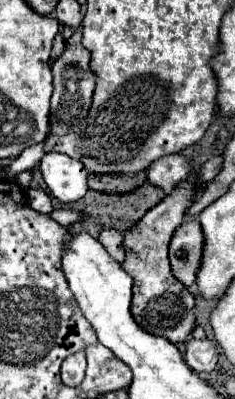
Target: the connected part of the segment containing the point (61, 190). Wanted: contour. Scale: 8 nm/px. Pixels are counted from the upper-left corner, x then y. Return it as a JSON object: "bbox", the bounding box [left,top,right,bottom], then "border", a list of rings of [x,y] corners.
{"bbox":[40,154,88,204],"border":[[[44,154],[40,160],[40,172],[50,188],[50,194],[62,204],[76,202],[88,192],[88,172],[78,160],[66,154]]]}

